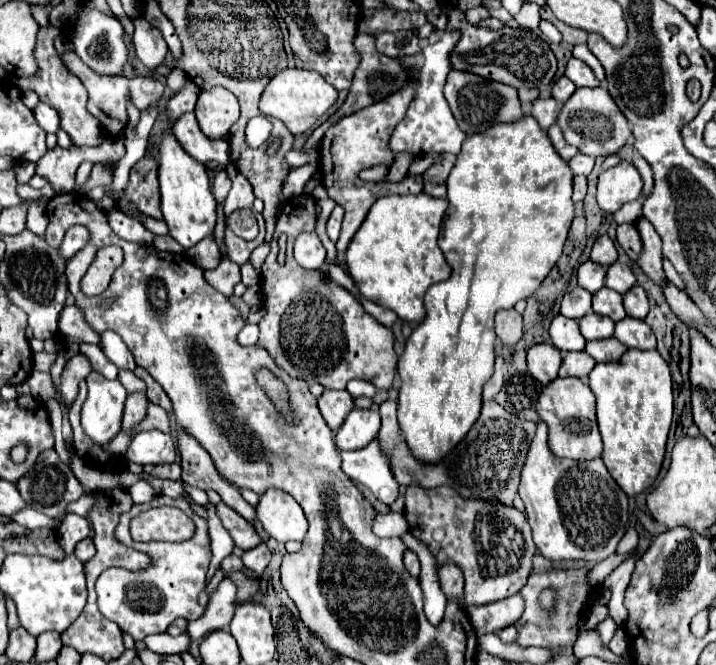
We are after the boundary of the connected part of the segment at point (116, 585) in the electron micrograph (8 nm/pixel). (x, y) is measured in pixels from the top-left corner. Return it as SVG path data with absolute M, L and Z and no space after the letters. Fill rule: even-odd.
M160 494L150 504L134 504L132 510L120 516L120 524L116 526L116 540L140 552L148 552L148 556L152 556L152 568L144 568L144 572L128 572L122 568L110 568L98 578L96 582L98 608L108 620L116 622L120 630L128 632L134 640L144 640L148 634L166 632L166 628L178 618L184 618L190 622L190 620L198 620L204 616L206 608L200 606L198 596L206 588L208 566L212 558L210 536L208 536L206 520L192 510L186 498L170 498L170 496ZM164 504L180 508L196 522L194 538L186 542L134 542L128 530L130 520L136 514L140 514L144 508L164 506Z

